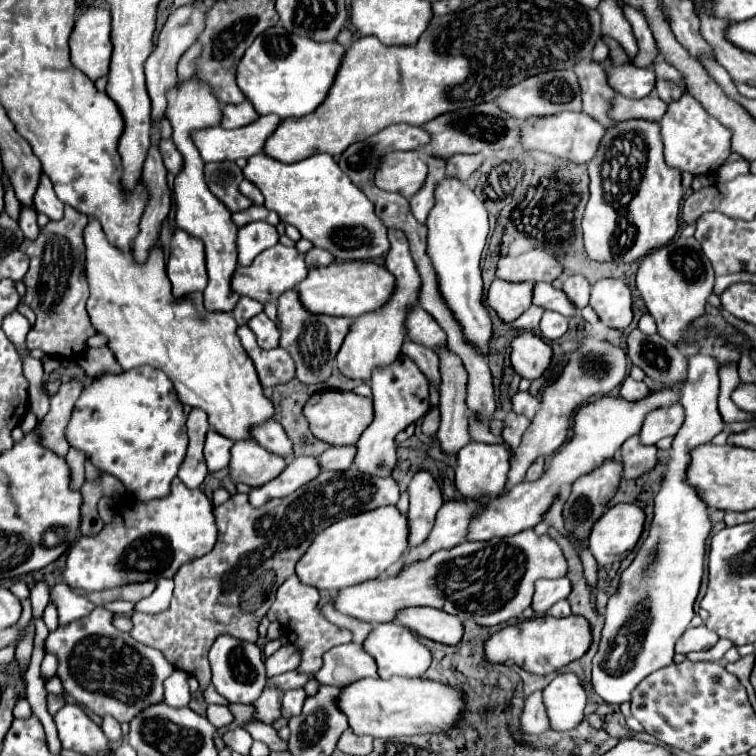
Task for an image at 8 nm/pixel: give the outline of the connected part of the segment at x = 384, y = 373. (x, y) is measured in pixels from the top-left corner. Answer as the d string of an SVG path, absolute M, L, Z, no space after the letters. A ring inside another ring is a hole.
M400 353L398 359L394 363L390 363L388 367L376 367L372 371L370 387L372 387L372 395L374 395L372 397L374 421L368 425L368 429L362 433L362 437L356 443L358 453L356 453L354 465L372 477L386 477L392 473L392 469L396 465L394 437L402 429L406 429L410 423L416 423L418 419L422 419L426 415L426 411L430 409L428 379L416 367L416 363L412 363L410 359L406 359L404 353Z

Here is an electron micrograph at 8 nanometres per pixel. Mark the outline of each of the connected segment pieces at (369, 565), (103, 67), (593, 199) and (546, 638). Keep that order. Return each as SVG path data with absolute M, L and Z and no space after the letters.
M392 505L378 507L360 515L346 517L328 529L324 529L312 541L312 547L296 563L296 575L304 585L312 585L318 591L338 591L350 585L358 585L368 579L376 579L396 565L402 551L408 547L408 521Z
M86 7L70 37L70 59L92 81L108 75L112 55L110 21L112 17L106 7Z
M646 119L620 121L606 129L600 147L588 163L590 175L590 201L584 211L582 229L586 253L594 261L632 263L646 253L666 245L678 231L678 211L682 201L682 177L680 171L668 167L662 155L660 125Z
M570 615L564 619L556 617L534 617L516 625L506 625L500 631L492 633L484 643L484 653L490 663L506 663L514 661L518 667L536 673L536 675L548 675L564 665L568 665L574 659L580 659L592 643L590 625L584 617Z

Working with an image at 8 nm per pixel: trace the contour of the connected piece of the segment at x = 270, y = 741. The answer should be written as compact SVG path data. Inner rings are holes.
M250 723L244 729L252 735L252 739L266 743L270 747L270 751L288 751L288 743L282 741L278 737L278 733L266 723Z

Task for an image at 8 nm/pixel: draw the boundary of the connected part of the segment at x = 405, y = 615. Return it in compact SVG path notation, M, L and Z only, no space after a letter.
M432 607L402 609L400 613L396 613L396 621L418 633L420 637L446 645L456 645L464 633L462 621L458 617Z

